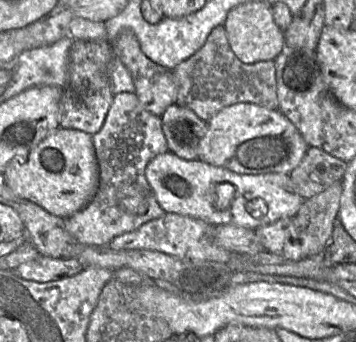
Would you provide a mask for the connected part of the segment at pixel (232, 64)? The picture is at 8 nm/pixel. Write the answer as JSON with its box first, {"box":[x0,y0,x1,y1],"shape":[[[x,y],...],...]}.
{"box":[172,25,278,122],"shape":[[[223,25],[216,26],[205,44],[190,58],[172,69],[177,85],[175,104],[191,109],[208,122],[224,107],[236,103],[253,103],[266,109],[278,109],[274,60],[246,64],[232,51]]]}

